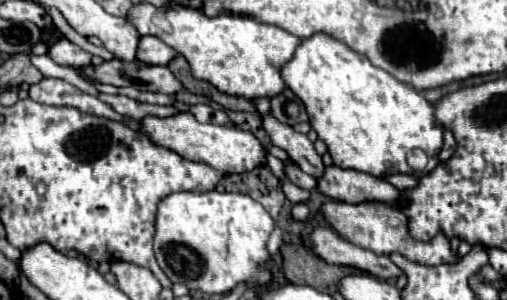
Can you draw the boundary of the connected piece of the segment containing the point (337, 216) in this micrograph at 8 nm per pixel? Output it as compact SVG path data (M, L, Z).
M330 200L322 206L326 222L348 242L372 250L376 254L392 254L398 252L412 262L438 266L438 264L456 264L460 258L450 248L450 240L444 234L436 234L430 242L418 242L408 232L408 216L392 206L382 206L382 202L362 202L358 206L350 206L346 202Z

